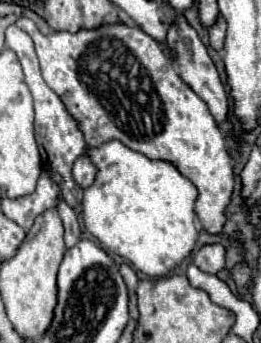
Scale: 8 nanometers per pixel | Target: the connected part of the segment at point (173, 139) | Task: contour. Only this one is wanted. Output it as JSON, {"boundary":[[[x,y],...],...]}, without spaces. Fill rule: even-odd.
{"boundary":[[[18,18],[16,26],[20,26],[32,36],[42,76],[46,84],[64,100],[68,112],[80,122],[80,130],[84,132],[86,144],[100,146],[108,140],[120,140],[128,148],[138,150],[152,160],[172,162],[198,190],[196,214],[202,222],[202,228],[210,234],[218,234],[226,222],[224,210],[230,204],[230,194],[234,186],[232,160],[226,152],[224,136],[218,130],[206,102],[182,82],[180,74],[176,74],[176,68],[172,66],[172,60],[162,50],[162,46],[140,26],[128,26],[124,22],[104,24],[92,30],[78,30],[74,34],[42,34],[28,18]]]}

